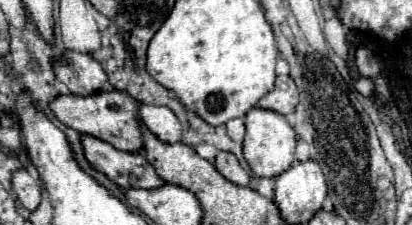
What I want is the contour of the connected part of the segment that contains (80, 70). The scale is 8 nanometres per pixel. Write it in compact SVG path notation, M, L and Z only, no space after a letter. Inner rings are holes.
M66 51L66 57L54 65L54 87L60 94L94 95L108 85L102 65L86 53Z

